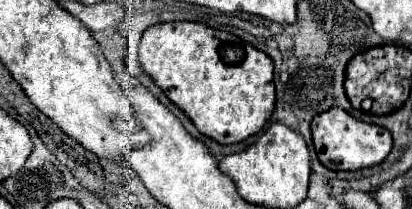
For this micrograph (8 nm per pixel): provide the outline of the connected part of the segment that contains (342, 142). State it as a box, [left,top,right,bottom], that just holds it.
[312,107,392,171]

